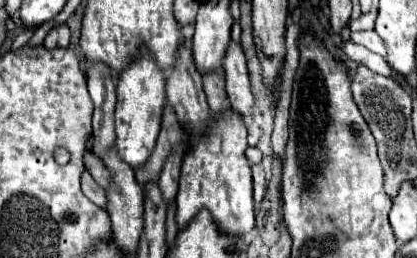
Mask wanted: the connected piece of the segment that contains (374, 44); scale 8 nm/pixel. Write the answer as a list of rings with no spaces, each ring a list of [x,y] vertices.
[[[357,31],[357,33],[351,33],[351,41],[353,41],[353,43],[359,43],[359,45],[365,45],[365,47],[371,49],[373,53],[383,55],[383,57],[387,59],[385,45],[381,43],[381,37],[379,37],[375,31]]]

